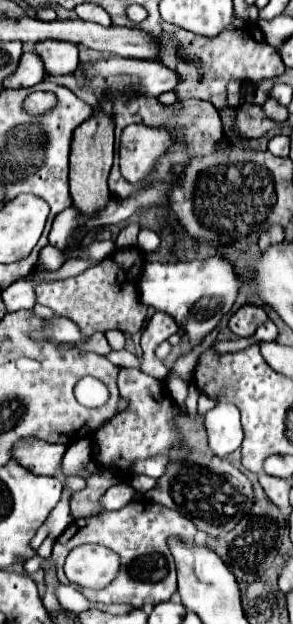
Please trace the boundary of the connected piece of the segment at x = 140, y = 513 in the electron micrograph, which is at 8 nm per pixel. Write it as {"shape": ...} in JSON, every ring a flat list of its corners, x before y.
{"shape":[[134,501,134,503,128,503,126,507,118,509,118,511,104,511,100,515,94,515,94,517,88,517,88,519,76,519,54,543,54,551,52,551,52,557,56,561,56,573,58,573,58,581,60,583,66,583,68,585,68,579,64,577,64,571,62,571,62,565,64,565,64,559,66,555,78,547,78,545,84,545,84,543,98,543,98,545,104,545,112,551,116,551,120,555,120,561,122,561,122,569,120,569,120,575,118,579,108,585,104,591,94,591,94,589,84,589,84,587,78,587,76,589,88,599,88,601,94,601,94,603,124,603,124,605,132,605,132,607,142,607,144,603,152,603,152,605,158,605,162,601,168,601,172,597,172,593,176,591,176,567,174,567,174,557,166,545,166,539,170,535,180,535,180,537,194,537,196,535,196,527,186,519,182,517,180,513,174,513,174,509,166,509,164,505,158,505,158,503,150,503,150,501]]}

